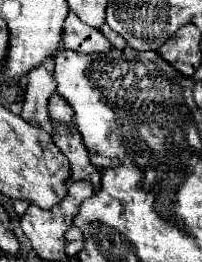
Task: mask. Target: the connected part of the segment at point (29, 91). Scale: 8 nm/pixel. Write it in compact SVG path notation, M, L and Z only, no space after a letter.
M35 67L31 75L27 75L27 87L25 87L25 99L27 107L23 107L21 117L25 121L37 121L39 125L49 123L49 113L47 113L47 99L55 91L55 79L51 75L51 69Z

